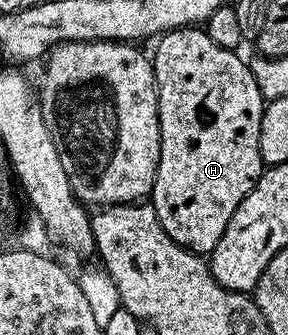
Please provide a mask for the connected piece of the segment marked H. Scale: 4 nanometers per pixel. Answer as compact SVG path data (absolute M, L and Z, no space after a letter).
M186 25L176 31L164 32L156 43L151 58L157 82L161 156L151 202L159 217L159 225L167 229L180 247L198 253L212 253L219 237L223 237L223 229L227 229L227 221L231 221L235 209L239 209L243 197L251 193L263 172L260 121L267 103L262 98L250 64L244 63L237 51L215 45L200 26Z

